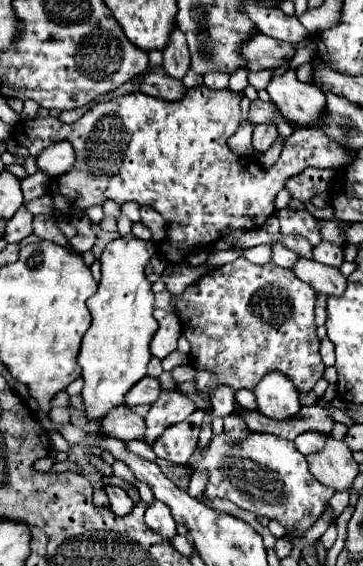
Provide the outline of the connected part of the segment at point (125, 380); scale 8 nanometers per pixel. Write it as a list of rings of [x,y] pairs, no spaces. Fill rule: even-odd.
[[[130,233],[111,241],[101,255],[101,281],[97,293],[87,301],[93,323],[83,337],[77,357],[85,383],[81,397],[89,421],[101,421],[113,407],[125,405],[127,391],[147,375],[149,343],[157,331],[157,321],[153,317],[151,283],[143,269],[153,253],[151,241],[135,239]]]

